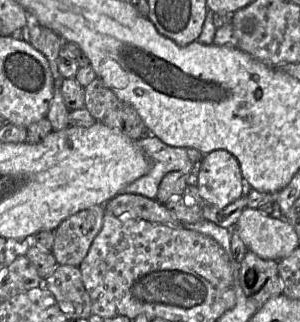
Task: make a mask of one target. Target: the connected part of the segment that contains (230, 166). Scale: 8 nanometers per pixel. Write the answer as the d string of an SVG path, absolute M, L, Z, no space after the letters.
M219 149L205 154L197 165L196 186L203 202L221 209L245 194L246 183L238 160Z

